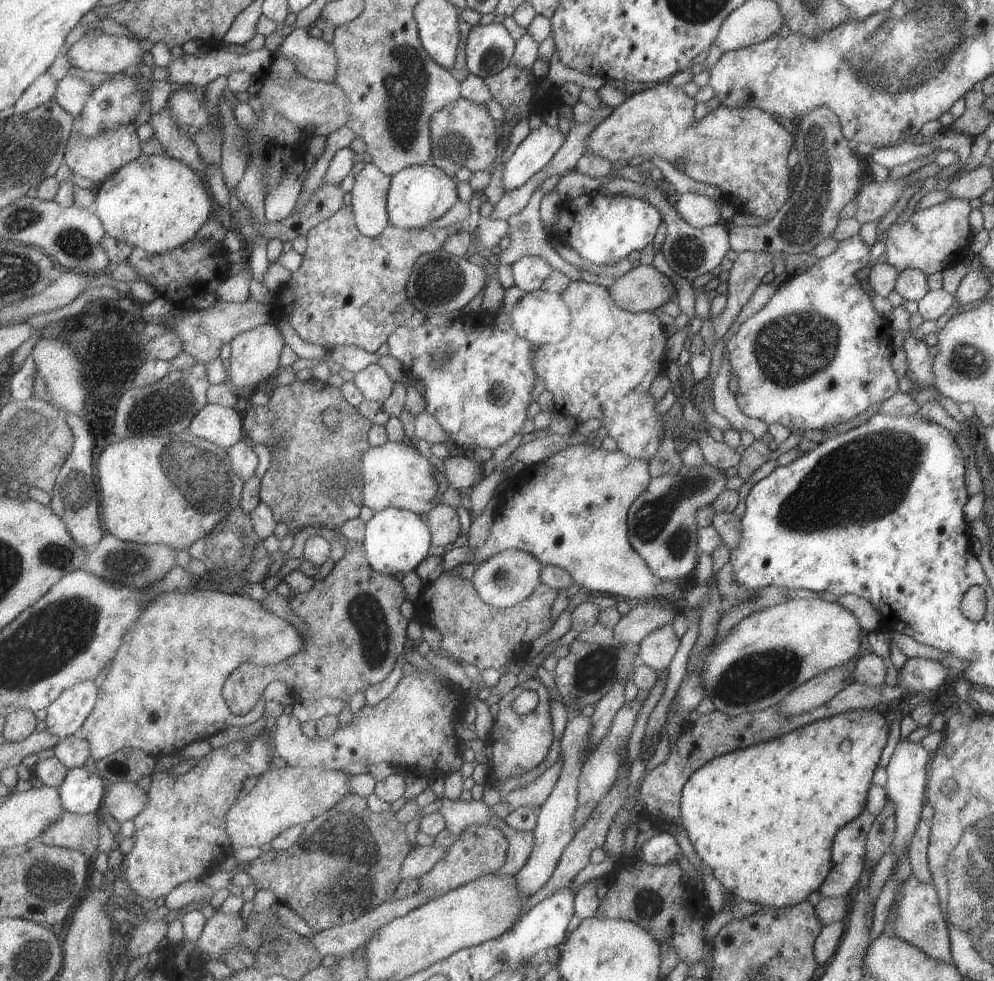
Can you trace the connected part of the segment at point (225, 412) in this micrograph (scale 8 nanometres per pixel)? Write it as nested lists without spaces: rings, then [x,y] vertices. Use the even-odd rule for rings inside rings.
[[[210,403],[197,414],[192,432],[227,449],[236,446],[244,438],[245,419],[234,409]]]

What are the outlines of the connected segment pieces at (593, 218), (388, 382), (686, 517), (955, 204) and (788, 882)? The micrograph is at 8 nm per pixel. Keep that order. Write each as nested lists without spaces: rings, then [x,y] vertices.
[[[598,189],[590,195],[582,195],[581,198],[564,203],[553,226],[559,233],[557,236],[564,235],[564,240],[569,242],[582,258],[585,258],[590,267],[603,269],[626,258],[632,250],[641,251],[647,244],[651,244],[660,221],[659,210],[652,203],[628,195],[602,193]]]
[[[378,363],[371,364],[367,369],[357,373],[354,381],[366,400],[384,404],[394,396],[397,385],[397,382],[388,374],[388,370]]]
[[[711,464],[696,468],[682,465],[680,471],[651,478],[646,490],[632,503],[628,515],[631,545],[657,577],[678,581],[695,570],[700,557],[696,517],[700,512],[710,512],[711,504],[728,489],[727,480],[725,471]]]
[[[948,197],[944,202],[915,212],[903,223],[896,221],[887,231],[887,262],[898,272],[906,269],[920,269],[930,276],[935,272],[943,272],[954,262],[962,261],[970,254],[974,234],[970,229],[968,216],[972,206],[966,199]]]
[[[872,709],[849,710],[804,725],[804,728],[784,734],[784,738],[772,739],[717,756],[695,770],[681,792],[680,818],[698,856],[712,869],[714,876],[722,883],[724,891],[736,895],[742,901],[750,900],[762,907],[778,908],[797,905],[806,901],[812,892],[818,892],[832,868],[832,847],[836,833],[864,810],[868,789],[872,786],[872,775],[886,746],[889,732],[890,726],[882,712]]]

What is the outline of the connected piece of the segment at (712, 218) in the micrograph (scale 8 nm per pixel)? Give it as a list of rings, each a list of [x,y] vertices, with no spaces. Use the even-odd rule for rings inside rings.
[[[697,193],[676,196],[674,207],[678,214],[693,227],[704,228],[716,224],[720,219],[720,206],[710,197]]]

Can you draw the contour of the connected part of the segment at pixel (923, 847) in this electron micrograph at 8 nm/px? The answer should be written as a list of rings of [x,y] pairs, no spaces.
[[[920,819],[915,824],[912,838],[909,842],[908,856],[913,869],[913,876],[920,882],[932,883],[932,875],[929,869],[927,857],[928,845],[931,835],[931,821]]]

